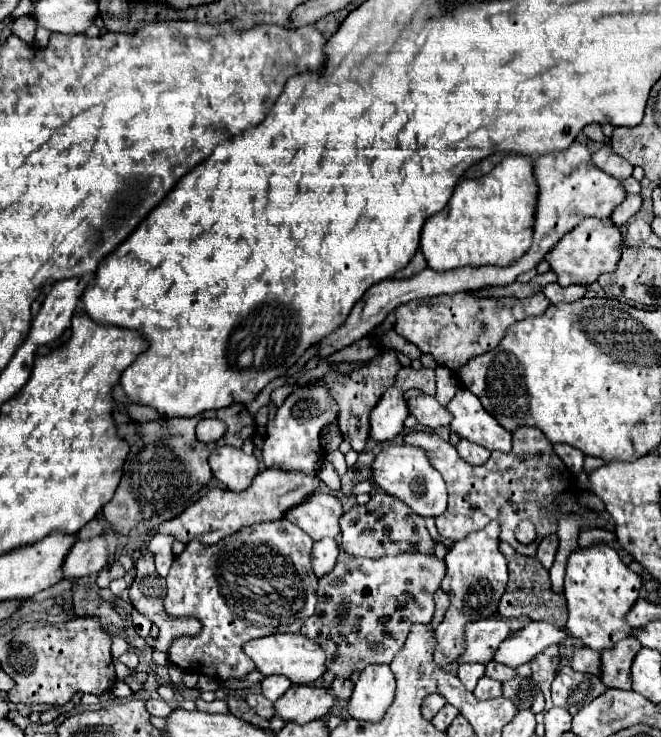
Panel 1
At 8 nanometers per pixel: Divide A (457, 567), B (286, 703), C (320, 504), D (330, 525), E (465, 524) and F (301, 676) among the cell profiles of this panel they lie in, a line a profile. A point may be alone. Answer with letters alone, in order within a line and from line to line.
A
B
C D
E
F

